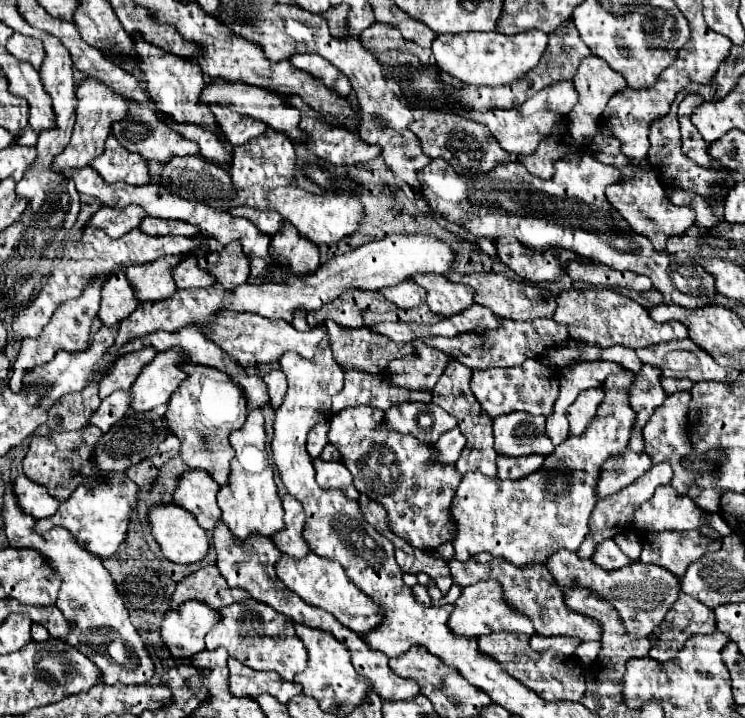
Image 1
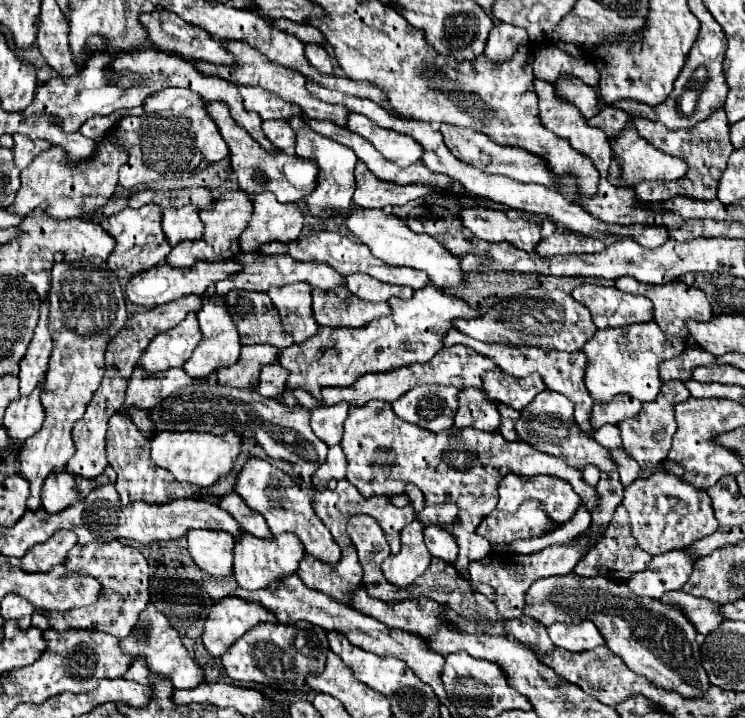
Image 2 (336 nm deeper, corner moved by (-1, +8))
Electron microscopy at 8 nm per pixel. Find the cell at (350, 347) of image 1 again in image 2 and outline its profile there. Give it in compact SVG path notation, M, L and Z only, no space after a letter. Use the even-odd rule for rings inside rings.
M429 284L413 292L411 300L405 300L405 310L399 302L391 302L391 316L377 318L363 328L319 328L315 336L301 344L293 344L281 352L279 364L291 374L281 402L287 408L299 406L293 390L307 390L313 398L321 400L325 386L351 386L359 376L369 372L397 370L415 362L427 362L439 348L443 348L443 334L451 328L453 320L481 318L483 312L471 308L457 296L441 292Z

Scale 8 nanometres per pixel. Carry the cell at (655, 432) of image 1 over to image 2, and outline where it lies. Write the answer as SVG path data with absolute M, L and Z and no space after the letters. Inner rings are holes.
M669 380L663 384L663 390L659 394L659 398L655 402L645 402L641 406L641 412L633 418L627 418L623 422L619 422L619 430L621 430L621 440L623 440L623 448L627 450L627 454L631 458L637 460L639 466L647 466L647 468L659 468L661 462L667 458L669 450L671 450L671 440L673 434L677 430L675 420L675 404L677 400L687 400L691 396L691 392L685 388L683 382L679 380Z

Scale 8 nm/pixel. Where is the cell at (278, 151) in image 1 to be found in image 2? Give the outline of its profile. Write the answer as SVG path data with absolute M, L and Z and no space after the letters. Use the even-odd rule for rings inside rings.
M265 120L263 132L271 140L271 144L279 150L293 150L295 146L295 132L291 130L287 120Z

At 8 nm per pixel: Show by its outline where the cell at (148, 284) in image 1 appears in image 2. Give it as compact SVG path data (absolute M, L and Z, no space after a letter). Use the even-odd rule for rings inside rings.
M231 190L223 192L209 210L201 212L201 222L205 224L205 234L201 240L195 242L181 242L175 246L169 256L167 264L177 266L177 268L187 268L197 262L221 262L221 260L231 260L235 258L241 248L239 248L239 236L247 228L247 222L251 220L253 214L253 196L243 192L243 190Z

